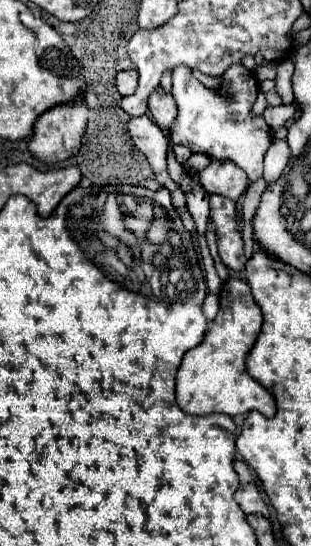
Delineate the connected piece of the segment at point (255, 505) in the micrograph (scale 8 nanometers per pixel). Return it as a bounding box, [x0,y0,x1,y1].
[234,481,270,517]

